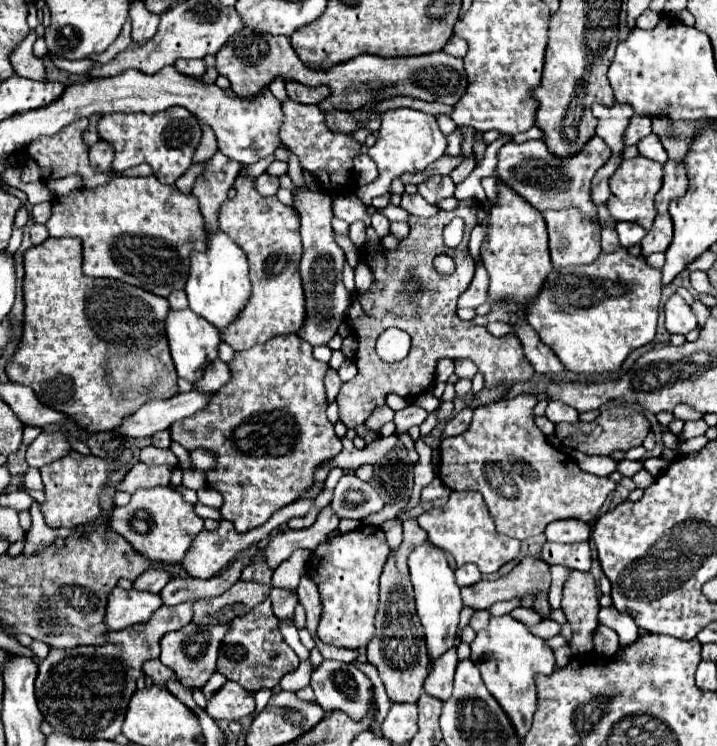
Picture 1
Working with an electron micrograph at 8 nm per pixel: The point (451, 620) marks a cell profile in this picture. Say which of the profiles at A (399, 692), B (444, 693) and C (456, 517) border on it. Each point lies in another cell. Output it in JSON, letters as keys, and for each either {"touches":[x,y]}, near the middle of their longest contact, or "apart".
{"A":{"touches":[414,600]},"B":{"touches":[442,653]},"C":{"touches":[435,546]}}

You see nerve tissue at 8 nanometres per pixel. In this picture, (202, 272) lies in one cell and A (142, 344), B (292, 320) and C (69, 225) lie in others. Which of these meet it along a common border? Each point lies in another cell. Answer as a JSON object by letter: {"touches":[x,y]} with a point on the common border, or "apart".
{"A":"apart","B":{"touches":[248,274]},"C":{"touches":[190,259]}}

